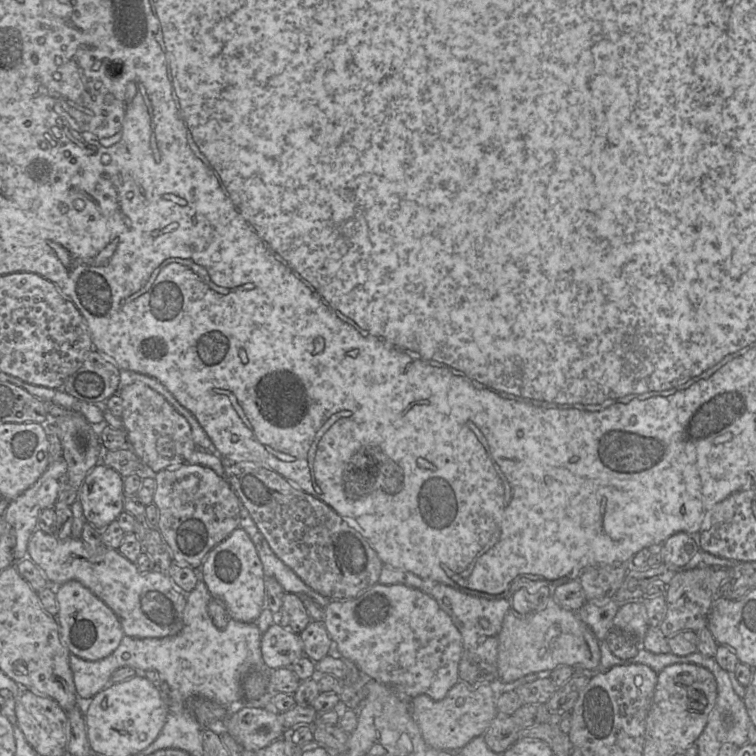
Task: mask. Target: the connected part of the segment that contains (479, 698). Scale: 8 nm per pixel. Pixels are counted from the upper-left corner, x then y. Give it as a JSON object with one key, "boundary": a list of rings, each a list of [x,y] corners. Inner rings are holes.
{"boundary":[[[458,681],[440,701],[425,694],[408,700],[411,716],[420,728],[424,741],[435,749],[454,753],[475,737],[483,735],[497,715],[495,693],[490,683],[470,685]]]}

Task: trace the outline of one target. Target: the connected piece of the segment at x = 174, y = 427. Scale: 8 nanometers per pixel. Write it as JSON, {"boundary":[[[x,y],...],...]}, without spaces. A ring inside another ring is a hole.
{"boundary":[[[141,382],[122,383],[118,392],[123,400],[121,416],[131,448],[151,474],[180,467],[196,449],[191,426],[161,394]]]}

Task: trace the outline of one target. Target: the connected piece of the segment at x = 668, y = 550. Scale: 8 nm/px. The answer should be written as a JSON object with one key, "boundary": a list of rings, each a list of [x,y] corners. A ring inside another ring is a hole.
{"boundary":[[[685,532],[670,536],[662,544],[662,563],[669,568],[685,567],[701,549],[691,535]]]}

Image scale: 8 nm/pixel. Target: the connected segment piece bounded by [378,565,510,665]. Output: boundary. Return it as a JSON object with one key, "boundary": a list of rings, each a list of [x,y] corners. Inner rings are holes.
{"boundary":[[[386,565],[382,567],[378,583],[384,585],[404,584],[408,587],[419,589],[433,597],[440,608],[450,616],[459,630],[464,651],[478,655],[491,665],[497,665],[498,635],[502,627],[503,618],[510,609],[510,603],[507,598],[488,600],[471,596],[440,582],[425,580],[409,571],[393,569]]]}

